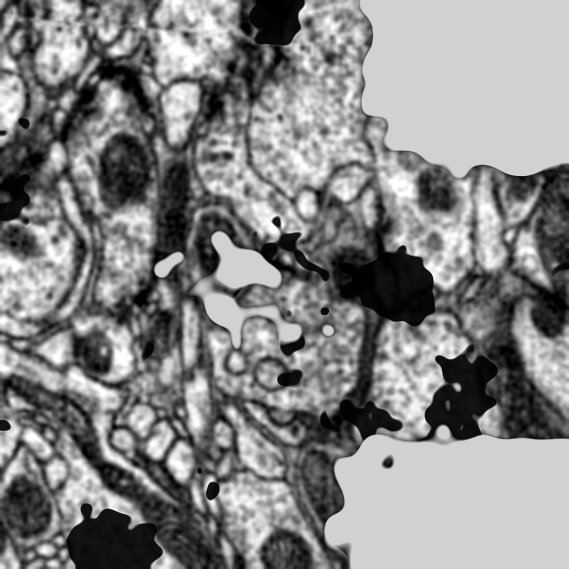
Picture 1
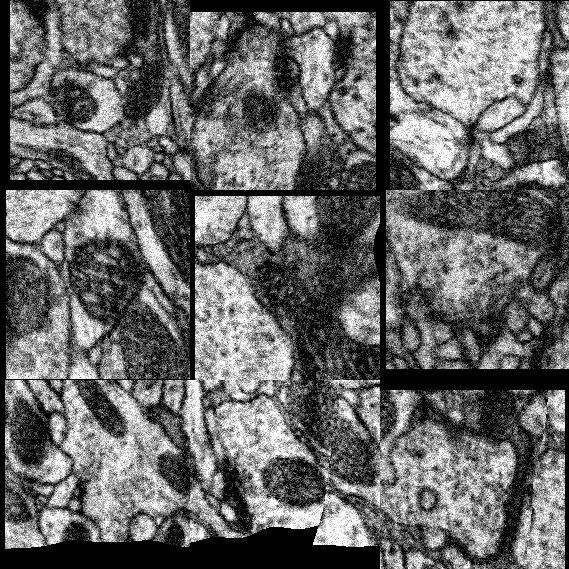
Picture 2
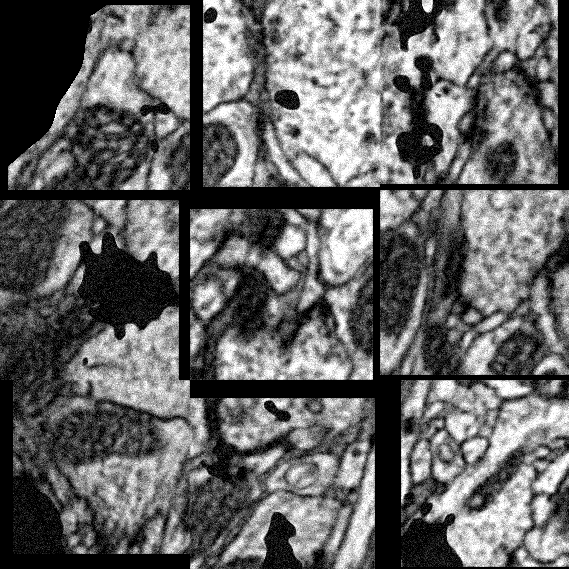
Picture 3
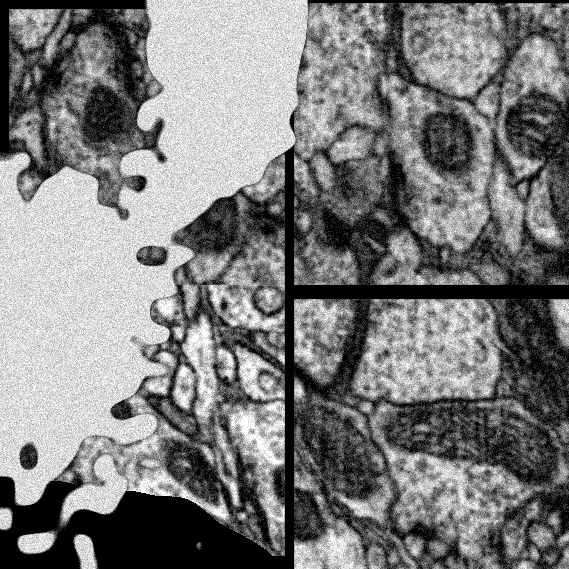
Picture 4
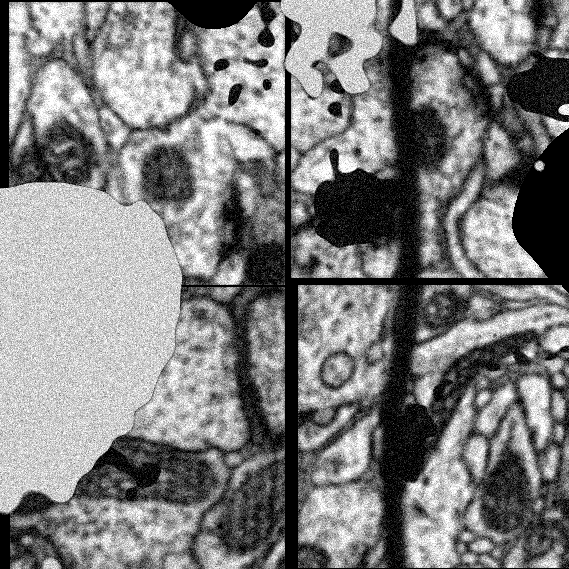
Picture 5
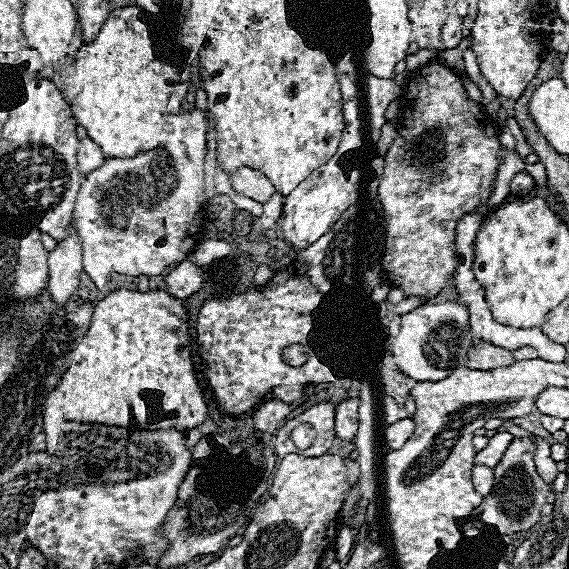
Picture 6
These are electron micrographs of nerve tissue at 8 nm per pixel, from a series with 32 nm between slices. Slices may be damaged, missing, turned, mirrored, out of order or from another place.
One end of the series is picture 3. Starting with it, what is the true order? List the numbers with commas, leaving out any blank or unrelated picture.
3, 2, 6, 4, 5, 1

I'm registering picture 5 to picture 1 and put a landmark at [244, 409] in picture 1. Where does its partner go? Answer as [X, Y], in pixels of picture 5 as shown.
[361, 407]

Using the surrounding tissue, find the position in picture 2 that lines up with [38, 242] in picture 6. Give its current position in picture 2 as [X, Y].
[105, 350]

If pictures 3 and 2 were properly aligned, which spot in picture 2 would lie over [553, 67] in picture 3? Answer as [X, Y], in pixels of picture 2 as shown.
[213, 24]

